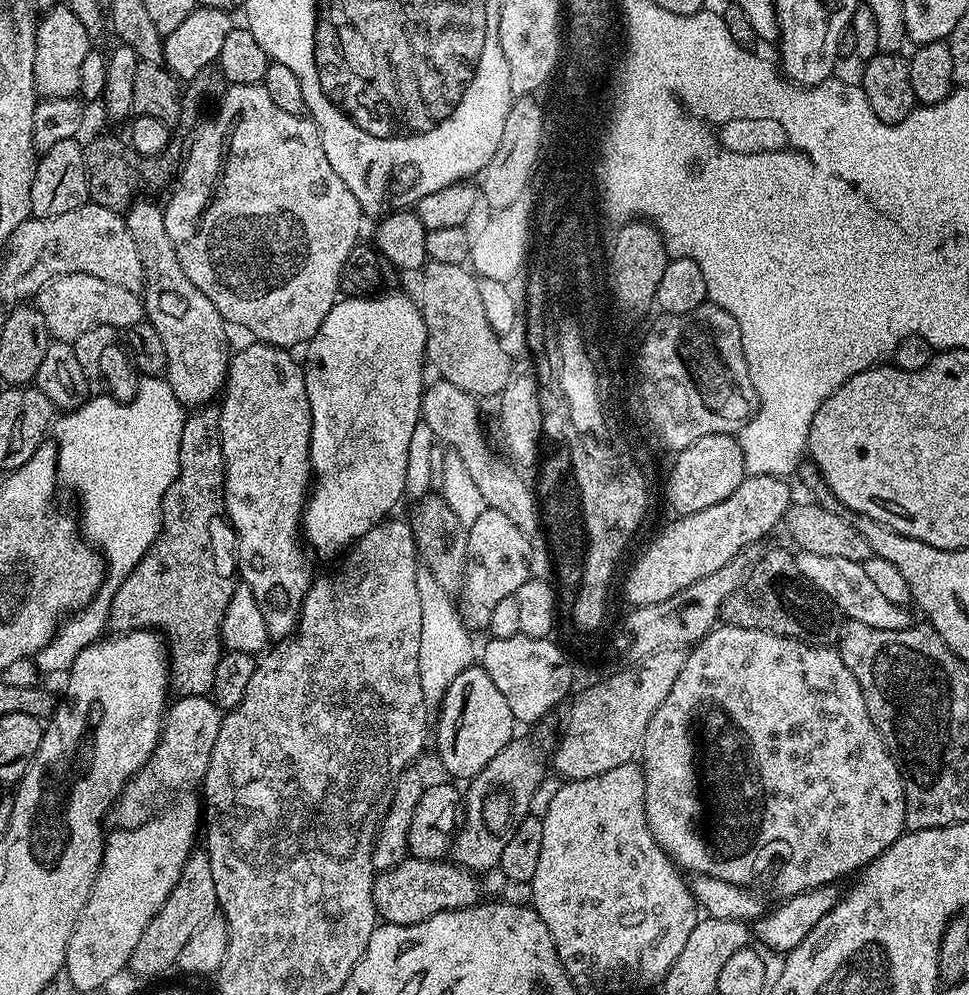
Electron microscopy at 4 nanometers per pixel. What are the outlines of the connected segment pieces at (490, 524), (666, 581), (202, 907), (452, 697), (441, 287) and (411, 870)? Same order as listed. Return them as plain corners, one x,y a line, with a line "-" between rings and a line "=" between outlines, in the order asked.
485,507
478,522
467,525
468,565
464,568
464,583
458,593
460,619
470,630
487,629
493,611
502,598
515,596
518,586
530,579
528,555
532,548
529,537
525,536
502,510
=
745,475
743,482
730,494
730,498
722,498
714,506
706,506
706,510
698,510
689,516
677,515
644,549
640,557
632,564
628,577
624,580
624,596
629,600
629,605
657,604
666,602
666,598
674,598
686,586
722,570
726,562
730,562
735,556
741,555
751,544
759,542
763,536
768,536
776,528
776,523
783,521
787,515
789,506
794,497
788,489
789,481
779,476
750,476
=
193,850
188,855
186,866
182,866
182,874
170,890
170,898
154,914
150,926
142,930
142,938
138,938
138,946
134,946
130,971
138,978
156,976
175,965
178,954
182,954
182,946
194,938
194,934
210,917
217,915
216,891
214,890
214,870
210,870
207,851
=
482,666
462,670
462,674
450,682
450,690
444,692
438,712
440,717
434,720
436,752
441,766
450,775
457,776
452,777
457,781
467,782
477,776
514,739
510,706
506,706
506,698
498,694
498,686
490,682
490,674
486,674
=
429,261
423,268
420,278
422,286
418,304
420,316
427,330
427,350
425,357
436,368
436,374
448,382
457,386
458,389
466,390
472,396
483,398
483,396
495,397
504,391
511,376
512,358
509,358
505,348
502,346
501,337
490,326
490,322
484,311
484,304
478,290
478,278
468,272
465,265
453,266
449,263
434,263
=
409,858
372,881
372,897
376,915
383,923
410,926
439,912
454,908
470,908
481,903
480,884
475,875
455,862

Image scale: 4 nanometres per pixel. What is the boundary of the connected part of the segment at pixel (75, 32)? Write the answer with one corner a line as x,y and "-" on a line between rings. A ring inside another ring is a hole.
66,6
49,8
43,13
37,50
34,55
34,86
37,97
44,100
67,100
80,91
78,77
86,54
93,51
94,44
86,26

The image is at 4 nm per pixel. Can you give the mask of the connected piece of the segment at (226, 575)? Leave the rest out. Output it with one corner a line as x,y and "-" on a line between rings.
205,406
189,411
184,417
180,469
170,490
166,490
162,498
160,533
142,562
138,562
135,570
121,582
112,596
108,611
107,627
113,633
141,630
159,630
162,633
170,665
170,688
177,697
208,696
214,686
214,670
218,670
222,655
222,618
238,583
235,551
236,534
224,511
224,455
220,441
220,409

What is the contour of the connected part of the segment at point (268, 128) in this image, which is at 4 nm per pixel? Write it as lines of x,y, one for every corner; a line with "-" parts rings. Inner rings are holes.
234,84
225,87
219,97
220,109
216,117
209,124
200,128
200,133
192,140
188,148
188,157
184,160
184,169
180,172
180,181
171,189
171,196
220,196
216,200
216,208
208,212
208,224
204,224
204,236
196,240
200,244
200,252
192,252
192,256
184,256
182,270
186,270
186,278
214,302
214,306
220,311
221,316
229,325
237,324
249,332
249,337
265,344
273,344
275,348
285,350
295,349
295,344
307,345
312,335
322,326
326,314
335,306
340,292
340,275
346,266
346,258
350,258
350,250
354,250
356,244
361,243
360,216
362,209
358,198
350,194
350,186
334,174
334,166
330,166
330,158
326,158
326,150
322,150
322,138
320,130
315,122
307,115
295,116
286,114
286,110
280,109
266,94
266,90
260,84

